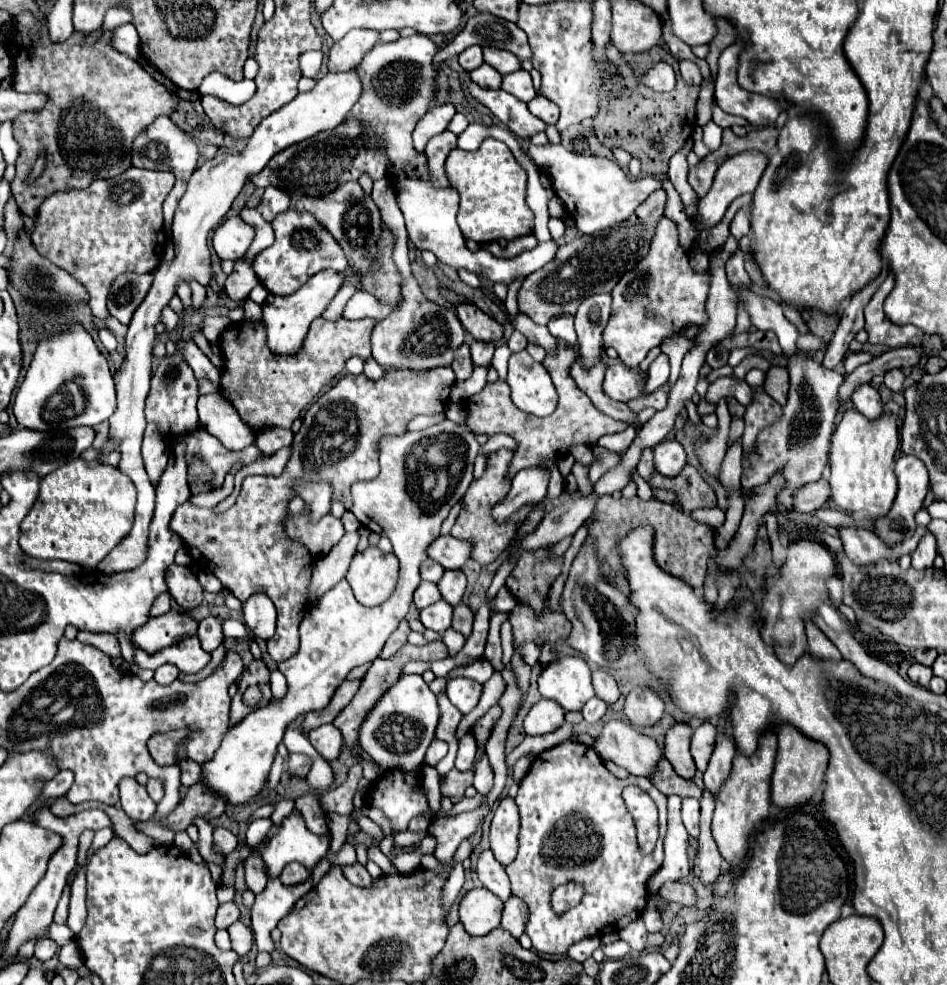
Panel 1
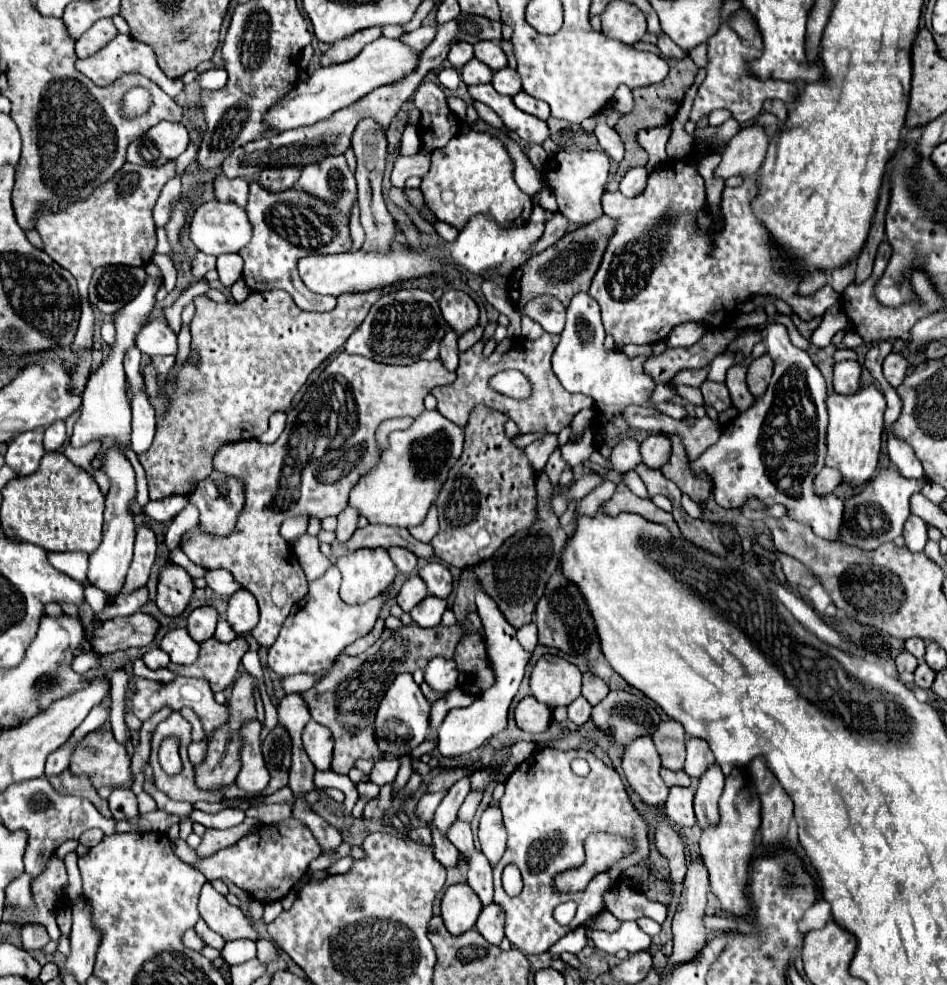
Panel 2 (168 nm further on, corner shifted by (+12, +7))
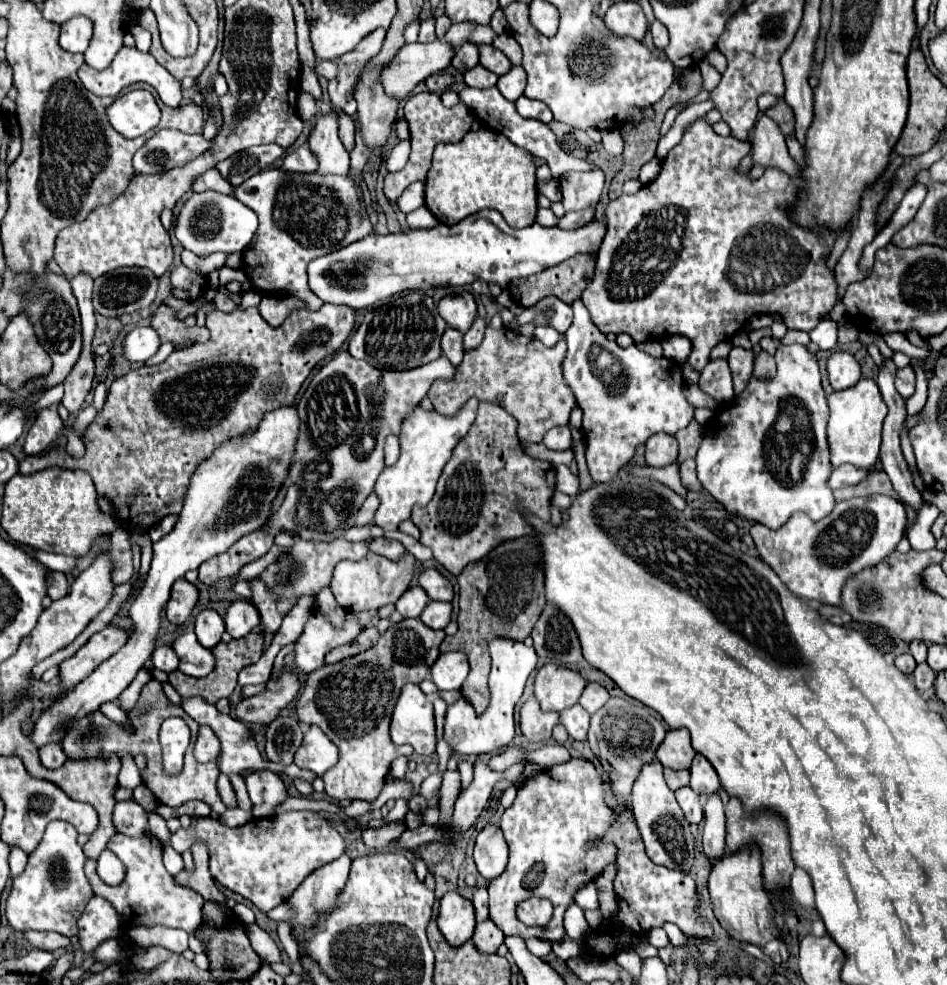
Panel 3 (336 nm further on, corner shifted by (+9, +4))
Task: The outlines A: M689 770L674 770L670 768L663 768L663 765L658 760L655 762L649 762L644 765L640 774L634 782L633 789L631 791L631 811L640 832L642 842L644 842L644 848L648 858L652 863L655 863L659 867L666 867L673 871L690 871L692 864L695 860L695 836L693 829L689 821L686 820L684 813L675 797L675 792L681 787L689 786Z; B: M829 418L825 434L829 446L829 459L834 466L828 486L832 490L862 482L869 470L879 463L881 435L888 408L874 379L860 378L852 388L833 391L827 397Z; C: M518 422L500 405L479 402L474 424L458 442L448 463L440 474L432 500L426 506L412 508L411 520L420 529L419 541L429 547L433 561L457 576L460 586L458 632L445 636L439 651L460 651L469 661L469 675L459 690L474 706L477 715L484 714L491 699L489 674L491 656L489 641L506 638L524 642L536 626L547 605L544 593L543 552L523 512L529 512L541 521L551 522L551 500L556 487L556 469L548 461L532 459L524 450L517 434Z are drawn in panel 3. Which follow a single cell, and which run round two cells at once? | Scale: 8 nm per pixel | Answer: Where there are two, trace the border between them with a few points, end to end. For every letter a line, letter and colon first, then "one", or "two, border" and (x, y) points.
A: two, border (663, 768), (663, 779), (674, 792)
B: two, border (834, 467), (839, 464), (848, 463), (868, 470)
C: two, border (532, 535), (502, 540), (484, 556), (467, 564), (456, 575)

